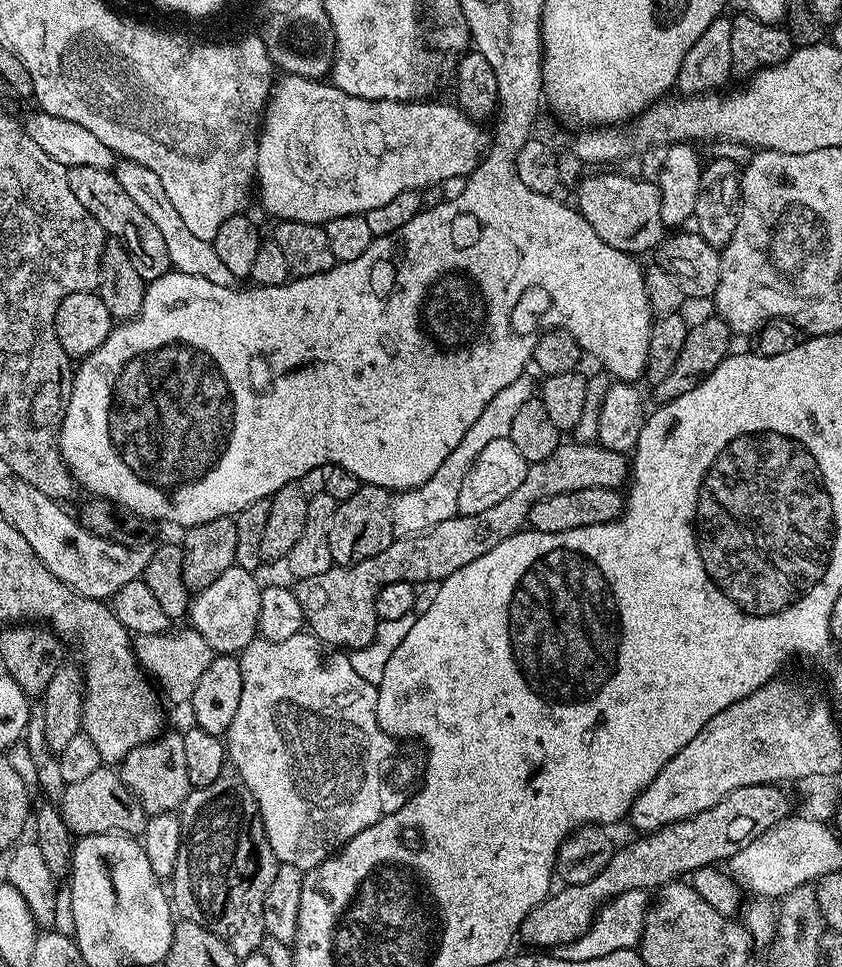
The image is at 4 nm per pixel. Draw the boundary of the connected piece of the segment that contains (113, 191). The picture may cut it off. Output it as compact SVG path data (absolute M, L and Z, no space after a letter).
M74 166L68 169L68 177L74 198L78 198L78 202L82 202L86 210L90 210L90 214L94 214L98 226L102 226L102 230L111 239L123 243L138 274L142 274L146 282L165 276L170 271L170 253L166 251L166 242L158 231L158 226L154 226L154 222L150 222L150 218L146 218L146 214L142 214L138 206L134 206L134 198L130 198L126 190L122 190L115 171L98 166Z

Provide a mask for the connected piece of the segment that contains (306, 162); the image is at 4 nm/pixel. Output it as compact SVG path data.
M281 75L272 85L268 93L268 102L264 106L264 114L260 126L260 149L258 150L258 162L256 163L256 180L258 192L260 188L260 204L276 216L277 221L297 220L307 224L324 226L328 220L340 218L342 215L358 215L374 210L374 206L386 206L390 198L398 198L398 194L423 190L428 185L441 185L446 178L455 175L467 177L476 169L476 165L482 159L482 152L476 149L475 119L460 111L455 103L450 104L424 104L428 102L408 103L402 100L367 100L366 98L354 98L350 94L340 92L331 82L323 79L309 80L307 76Z

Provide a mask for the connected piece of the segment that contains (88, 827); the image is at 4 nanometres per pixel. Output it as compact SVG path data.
M108 766L94 770L94 774L82 778L82 782L65 784L58 796L58 807L62 822L76 838L97 836L103 832L136 838L143 833L149 817L138 798L126 786L126 782L122 782L119 771Z

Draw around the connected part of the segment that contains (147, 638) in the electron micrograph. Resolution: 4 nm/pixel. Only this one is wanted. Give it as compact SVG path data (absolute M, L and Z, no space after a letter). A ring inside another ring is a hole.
M184 626L173 627L167 632L135 637L134 651L137 664L158 685L163 699L167 703L169 700L172 704L187 705L194 694L194 686L198 686L198 681L202 679L206 666L210 666L214 653L210 642L206 642L206 638L202 638L196 628L180 627Z

